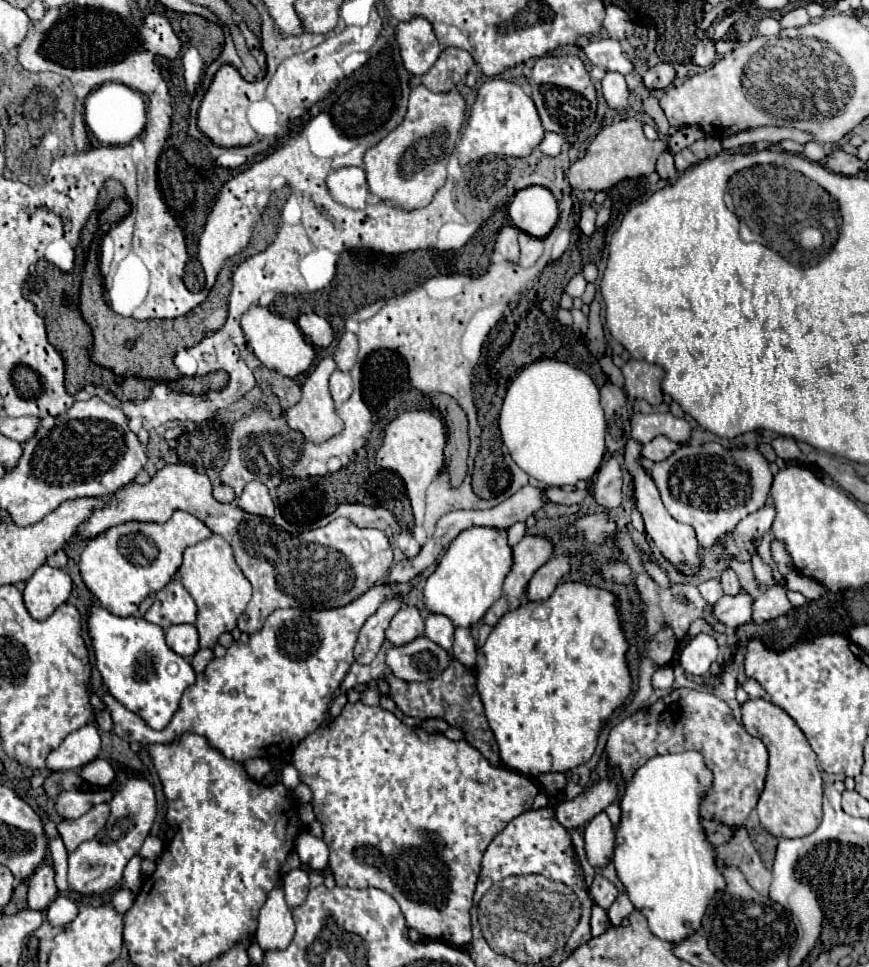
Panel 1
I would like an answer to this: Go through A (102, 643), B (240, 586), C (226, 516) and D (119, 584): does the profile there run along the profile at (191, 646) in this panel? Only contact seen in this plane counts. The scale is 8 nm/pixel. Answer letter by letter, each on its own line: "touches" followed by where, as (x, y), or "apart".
A: touches (171, 648)
B: touches (198, 635)
C: apart
D: apart

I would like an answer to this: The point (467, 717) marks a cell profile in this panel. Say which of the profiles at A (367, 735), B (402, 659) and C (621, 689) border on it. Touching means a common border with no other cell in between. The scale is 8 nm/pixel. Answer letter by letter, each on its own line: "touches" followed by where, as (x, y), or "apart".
A: touches (481, 754)
B: touches (418, 681)
C: touches (486, 716)

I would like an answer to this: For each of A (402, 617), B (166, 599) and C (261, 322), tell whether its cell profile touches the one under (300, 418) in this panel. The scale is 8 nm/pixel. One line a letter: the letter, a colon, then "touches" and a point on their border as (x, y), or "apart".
A: apart
B: apart
C: touches (311, 367)

